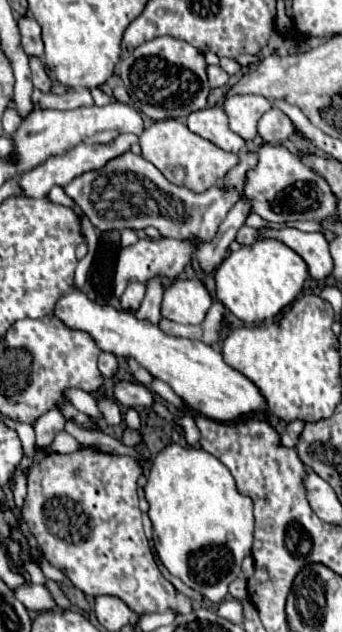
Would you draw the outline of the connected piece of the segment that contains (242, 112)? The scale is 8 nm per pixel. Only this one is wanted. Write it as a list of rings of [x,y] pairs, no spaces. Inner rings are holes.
[[[233,95],[225,99],[225,113],[233,133],[251,141],[257,137],[257,121],[271,107],[271,101],[259,95]]]

